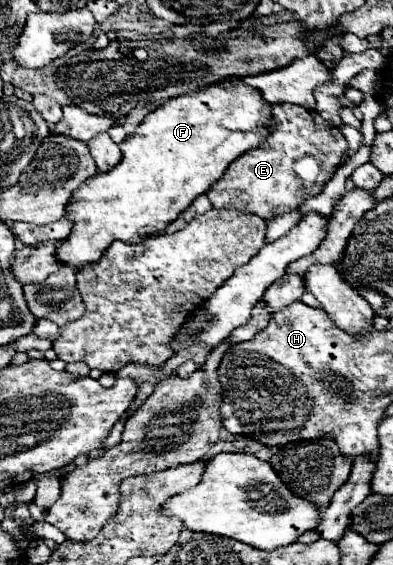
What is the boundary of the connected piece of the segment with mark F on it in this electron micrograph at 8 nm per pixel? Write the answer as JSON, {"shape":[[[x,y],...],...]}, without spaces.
{"shape":[[[228,78],[228,80],[230,80],[230,84],[226,84],[226,82],[216,82],[216,84],[210,84],[208,88],[202,88],[202,90],[198,90],[198,92],[194,92],[194,94],[182,94],[182,96],[178,96],[178,98],[172,98],[172,100],[168,100],[164,106],[160,106],[160,108],[156,108],[154,112],[150,112],[150,114],[136,126],[136,132],[134,132],[132,136],[128,136],[128,138],[120,144],[120,150],[122,150],[122,160],[120,160],[120,164],[118,164],[114,170],[106,172],[106,174],[98,174],[96,178],[88,178],[88,182],[84,182],[84,186],[80,186],[80,188],[72,194],[72,202],[68,204],[68,218],[72,218],[74,226],[72,226],[72,234],[62,242],[62,246],[58,246],[58,260],[60,260],[60,262],[64,262],[64,264],[68,264],[68,266],[74,266],[76,270],[80,270],[80,268],[84,268],[84,266],[88,266],[88,264],[92,264],[92,262],[98,262],[100,256],[104,254],[104,250],[106,250],[114,240],[122,240],[122,242],[128,242],[128,244],[136,244],[138,240],[144,240],[144,238],[150,236],[150,234],[162,232],[164,226],[168,226],[172,220],[176,220],[176,216],[178,216],[180,212],[184,212],[184,210],[192,204],[192,200],[194,200],[196,196],[206,194],[208,188],[210,188],[216,180],[222,178],[224,170],[228,168],[228,164],[230,164],[232,160],[236,160],[240,154],[248,152],[250,148],[260,146],[260,144],[268,138],[268,134],[270,134],[270,132],[274,130],[274,126],[276,126],[276,120],[274,120],[274,116],[272,116],[272,106],[260,96],[260,92],[258,92],[256,88],[244,84],[240,78]]]}

